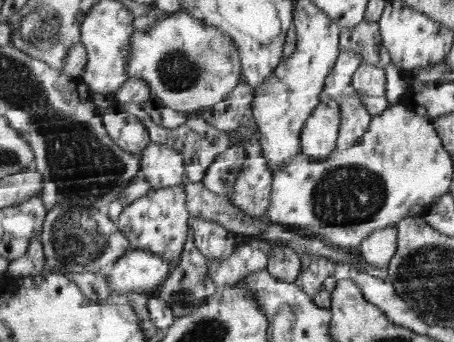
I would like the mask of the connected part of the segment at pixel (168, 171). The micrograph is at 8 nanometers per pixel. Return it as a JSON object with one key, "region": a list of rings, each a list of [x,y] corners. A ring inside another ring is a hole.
{"region":[[[151,142],[140,154],[141,170],[152,184],[152,189],[182,185],[185,180],[184,156],[178,150]]]}

